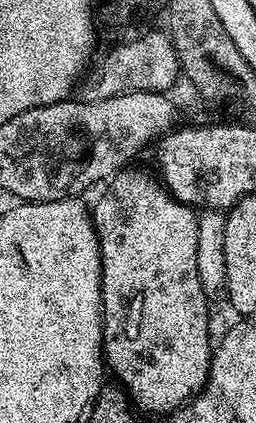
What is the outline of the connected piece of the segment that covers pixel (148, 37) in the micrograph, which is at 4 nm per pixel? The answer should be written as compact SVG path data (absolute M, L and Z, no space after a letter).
M149 29L145 35L140 35L129 43L120 43L117 47L110 48L99 59L100 56L91 68L92 76L90 71L87 78L79 84L78 95L80 91L79 98L83 102L106 101L110 97L118 97L135 91L168 93L175 85L176 78L180 79L182 75L175 47L169 48L167 39L164 39L164 36L160 35L156 29Z

